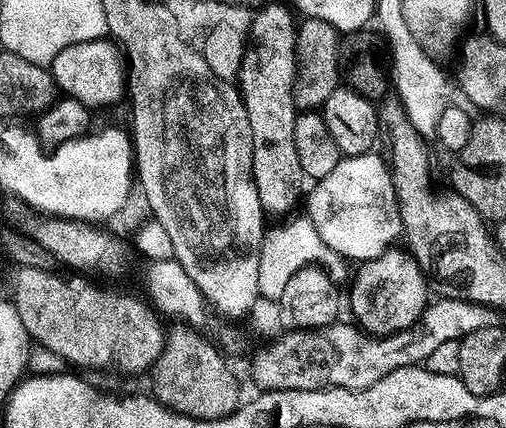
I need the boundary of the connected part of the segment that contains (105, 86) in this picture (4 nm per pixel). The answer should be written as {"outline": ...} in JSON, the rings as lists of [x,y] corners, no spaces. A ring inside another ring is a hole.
{"outline":[[[105,37],[67,45],[67,49],[60,51],[53,59],[51,74],[54,84],[68,98],[78,99],[90,109],[109,107],[119,102],[121,95],[123,99],[127,91],[127,63],[123,52],[116,42]]]}

